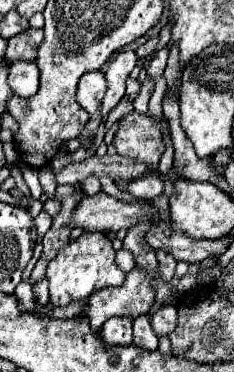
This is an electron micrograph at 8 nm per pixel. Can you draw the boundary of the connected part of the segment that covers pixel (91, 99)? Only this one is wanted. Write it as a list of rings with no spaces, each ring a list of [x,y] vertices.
[[[99,70],[85,72],[85,76],[81,76],[77,86],[77,102],[89,112],[90,119],[81,132],[79,138],[81,145],[86,145],[97,133],[101,123],[98,109],[103,94],[105,94],[105,74]]]

